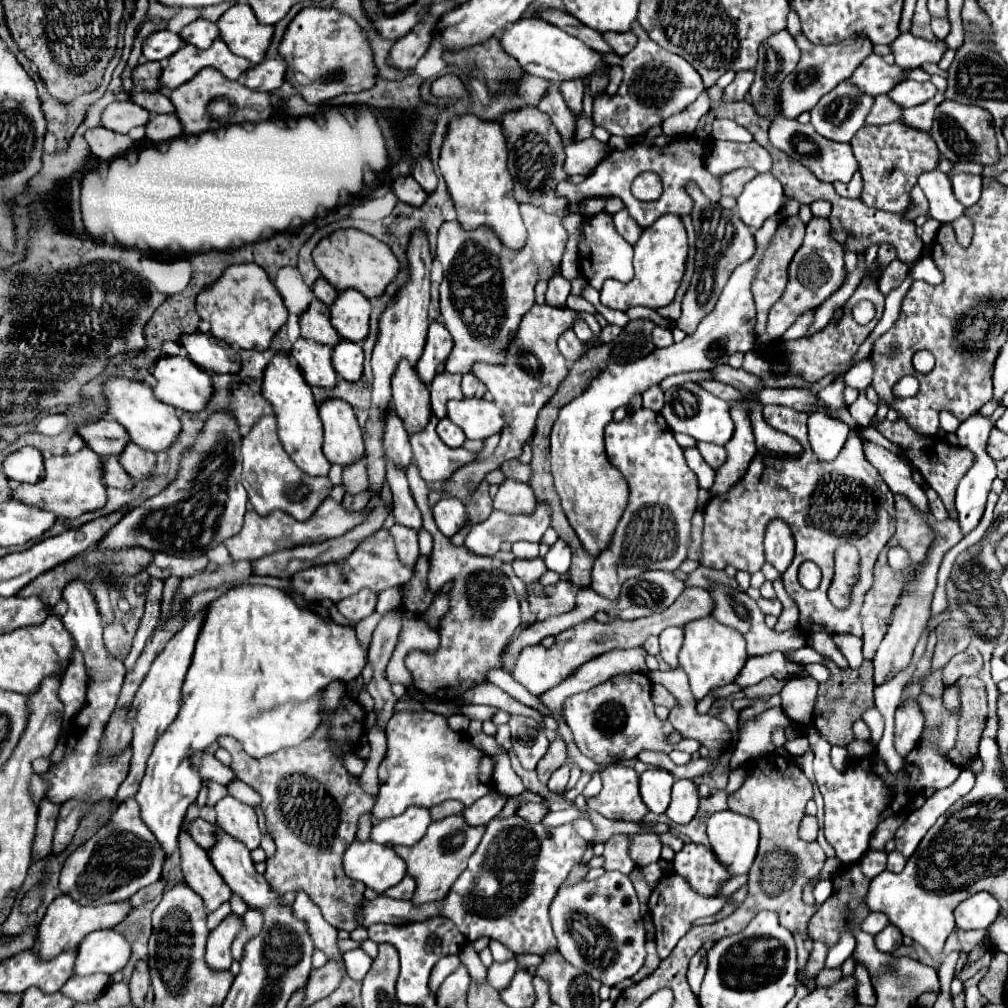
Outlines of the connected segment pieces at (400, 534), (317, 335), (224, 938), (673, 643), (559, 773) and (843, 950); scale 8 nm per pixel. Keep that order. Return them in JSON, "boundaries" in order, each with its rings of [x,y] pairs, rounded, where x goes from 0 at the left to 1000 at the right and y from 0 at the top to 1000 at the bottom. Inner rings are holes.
{"boundaries":[[[[391,520],[387,524],[387,530],[391,532],[393,548],[395,548],[397,556],[401,556],[405,562],[411,562],[413,554],[415,554],[415,528],[407,526],[405,522]]],[[[310,298],[308,304],[298,312],[298,327],[300,327],[300,335],[312,337],[315,341],[323,341],[323,343],[331,343],[337,333],[335,329],[329,325],[327,315],[325,315],[327,308],[321,300],[317,298]]],[[[226,907],[216,921],[208,925],[206,938],[204,938],[204,954],[210,962],[224,962],[230,956],[230,944],[228,938],[234,931],[234,927],[242,921],[242,913],[234,907]]],[[[661,623],[655,627],[655,651],[659,653],[659,657],[667,663],[673,661],[673,645],[677,641],[679,629],[677,623]]],[[[563,760],[554,762],[554,764],[546,770],[546,774],[544,774],[544,782],[546,782],[546,786],[550,786],[550,788],[558,788],[560,782],[562,782],[562,778],[563,778],[563,770],[565,770]]],[[[839,927],[837,931],[833,931],[831,938],[827,938],[821,944],[821,950],[819,950],[817,960],[833,960],[835,954],[845,946],[845,942],[847,942],[847,931],[843,931],[843,927]]]]}

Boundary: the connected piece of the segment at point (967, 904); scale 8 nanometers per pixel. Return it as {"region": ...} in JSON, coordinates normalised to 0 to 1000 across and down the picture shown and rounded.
{"region":[[[968,885],[946,901],[948,919],[954,923],[968,923],[968,921],[978,923],[990,909],[990,903],[992,897],[982,885]]]}

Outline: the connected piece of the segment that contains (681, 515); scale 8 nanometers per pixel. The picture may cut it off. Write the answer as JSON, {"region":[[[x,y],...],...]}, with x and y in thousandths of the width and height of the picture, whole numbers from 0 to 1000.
{"region":[[[635,405],[625,409],[617,419],[605,419],[599,437],[603,456],[619,470],[625,490],[603,544],[589,556],[586,581],[591,581],[601,593],[613,593],[619,575],[635,571],[639,565],[667,567],[681,556],[692,478],[681,462],[667,427],[663,427],[663,421],[653,409]]]}

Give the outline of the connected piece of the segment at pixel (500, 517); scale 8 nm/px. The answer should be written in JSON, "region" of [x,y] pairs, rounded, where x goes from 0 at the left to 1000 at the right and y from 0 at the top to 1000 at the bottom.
{"region":[[[532,498],[526,510],[504,510],[490,506],[484,516],[470,520],[468,528],[462,532],[460,542],[470,550],[490,552],[498,538],[536,538],[538,530],[546,522],[548,508],[540,498]]]}

